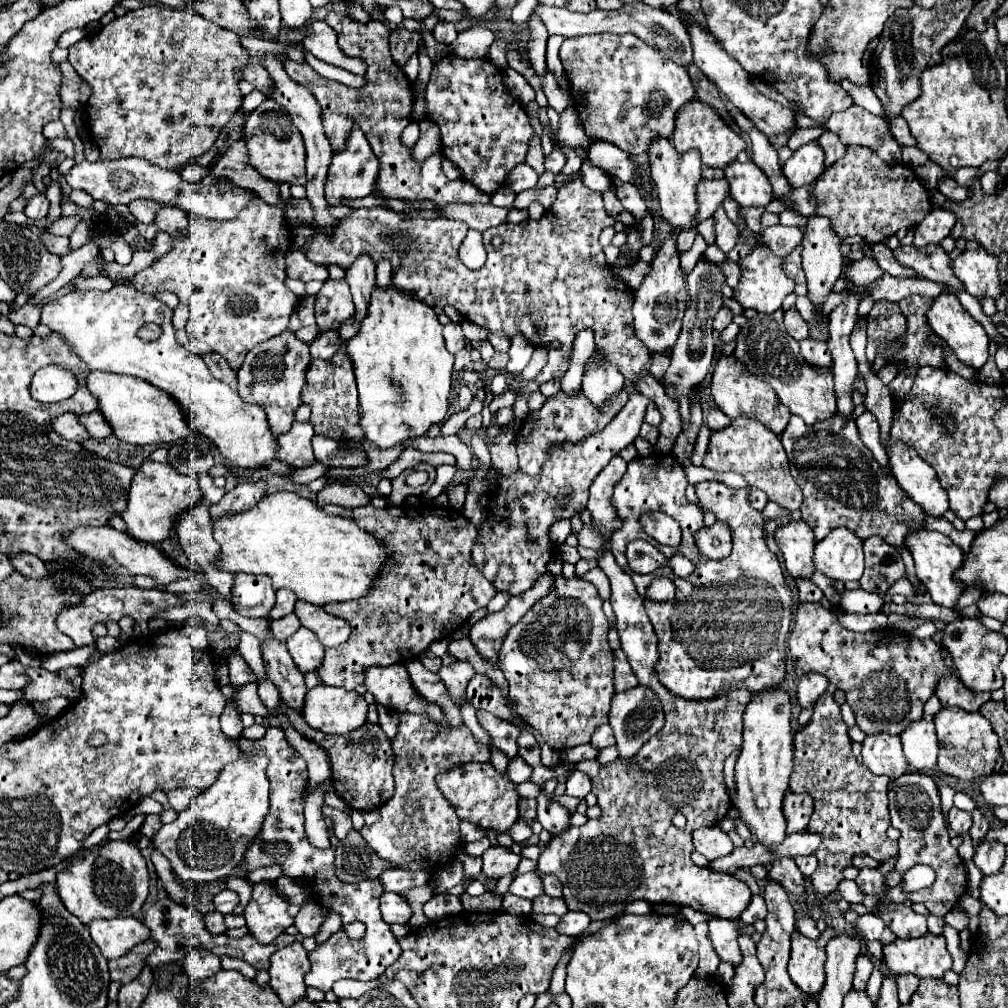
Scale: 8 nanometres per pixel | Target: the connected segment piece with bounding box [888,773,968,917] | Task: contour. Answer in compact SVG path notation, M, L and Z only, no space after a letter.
M904 773L904 775L900 775L900 779L894 779L890 783L888 801L890 801L892 825L902 831L896 869L900 873L906 873L916 863L926 863L936 871L936 881L928 889L920 889L916 893L908 895L908 899L912 899L916 903L924 903L932 915L944 917L966 893L968 875L964 869L964 861L960 859L958 851L950 845L946 823L940 813L938 787L936 787L934 779L924 773Z

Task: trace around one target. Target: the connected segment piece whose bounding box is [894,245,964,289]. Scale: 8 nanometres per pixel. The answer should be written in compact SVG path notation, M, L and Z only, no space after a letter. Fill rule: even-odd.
M940 245L898 247L894 251L894 257L906 267L912 267L920 277L926 277L934 283L948 285L952 289L964 289L964 283L960 283L960 279L952 275L950 255Z

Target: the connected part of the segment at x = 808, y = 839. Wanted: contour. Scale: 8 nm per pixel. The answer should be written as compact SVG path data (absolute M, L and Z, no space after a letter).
M800 831L796 835L786 835L786 839L776 847L776 855L780 857L812 855L820 843L822 835L816 835L812 831Z

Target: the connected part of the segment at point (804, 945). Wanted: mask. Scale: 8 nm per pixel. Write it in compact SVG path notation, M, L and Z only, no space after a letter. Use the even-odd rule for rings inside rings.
M792 933L792 955L788 963L790 979L808 995L816 995L824 985L826 943L808 939L802 933Z

